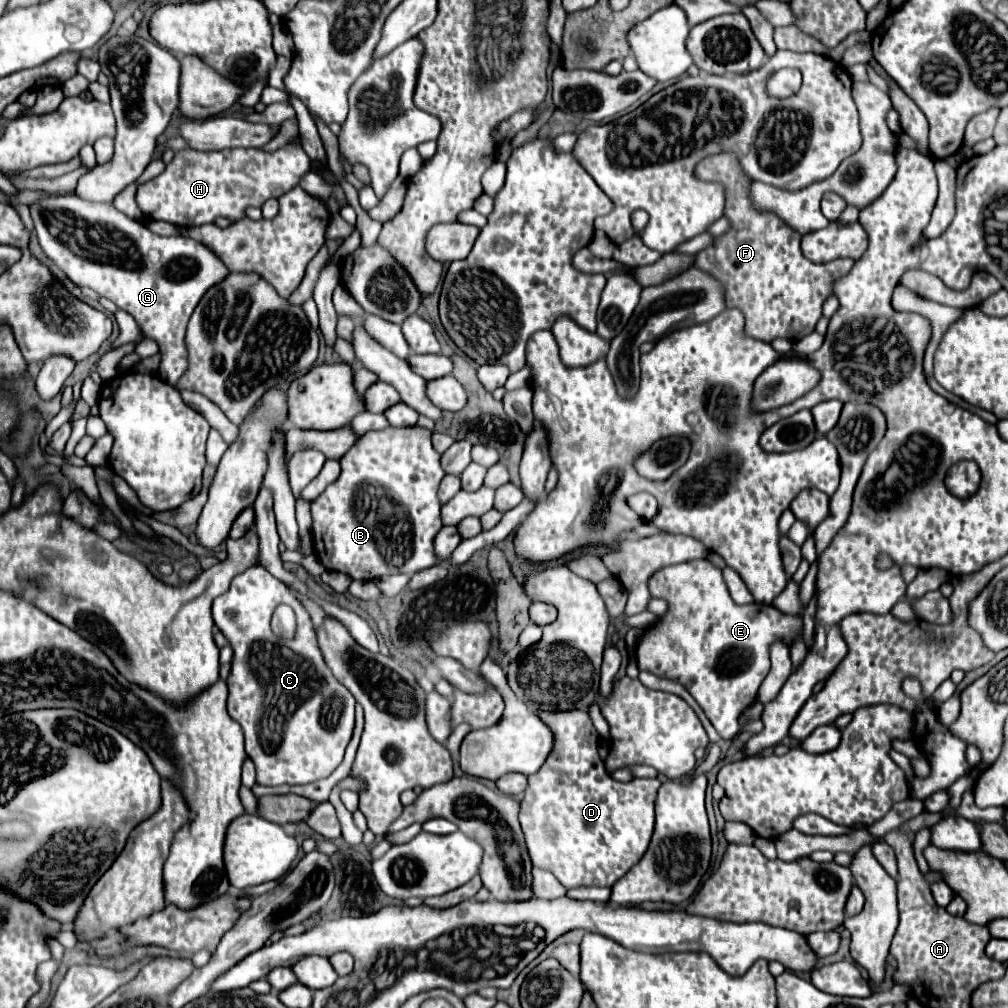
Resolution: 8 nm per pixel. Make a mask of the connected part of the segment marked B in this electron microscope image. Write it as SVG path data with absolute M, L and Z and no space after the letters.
M411 426L411 428L385 428L385 430L379 430L379 432L363 434L359 438L359 444L355 444L355 448L351 448L351 452L347 452L347 456L343 456L339 480L335 480L335 484L329 484L325 488L325 492L311 502L313 548L317 552L317 558L321 560L321 564L327 570L337 570L337 572L343 572L343 574L359 574L359 576L351 576L353 580L375 580L375 578L381 578L381 576L387 576L387 574L415 574L419 570L441 564L439 556L435 554L433 540L435 540L437 532L443 528L441 502L439 502L439 496L437 496L437 490L439 490L443 476L445 476L445 470L441 468L441 454L433 450L429 430L423 430L419 426Z

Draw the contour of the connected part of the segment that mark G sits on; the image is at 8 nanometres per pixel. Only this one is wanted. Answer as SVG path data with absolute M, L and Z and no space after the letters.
M57 196L57 198L43 198L29 206L37 240L47 254L49 260L57 264L57 268L77 286L87 286L95 290L99 296L109 298L121 310L129 312L135 322L139 324L143 336L153 338L159 344L161 364L157 376L167 380L167 384L175 386L179 378L189 370L187 348L185 348L185 328L187 322L199 304L201 296L227 276L227 266L203 244L185 238L185 236L171 236L163 238L151 234L147 226L141 222L121 214L115 210L113 204L85 204L85 200L77 200L77 196Z

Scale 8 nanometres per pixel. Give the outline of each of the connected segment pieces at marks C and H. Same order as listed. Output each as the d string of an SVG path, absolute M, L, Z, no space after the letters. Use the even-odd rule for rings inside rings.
M251 566L237 574L229 590L213 600L213 620L233 646L231 680L229 686L229 716L241 724L245 734L245 752L255 762L257 784L283 786L283 784L307 784L323 776L329 776L343 760L345 748L351 740L355 726L356 700L333 672L323 662L317 634L311 630L311 618L305 606L291 594L291 590L275 580L263 566ZM279 604L289 604L297 616L297 632L293 638L281 638L271 632L271 616Z
M189 148L175 154L165 172L137 188L137 206L145 216L153 220L171 222L179 228L203 226L219 216L241 220L245 208L261 206L269 198L279 198L285 192L299 186L299 180L311 172L311 160L299 148L279 148L273 154L265 154L257 148L233 148L221 152L191 152Z

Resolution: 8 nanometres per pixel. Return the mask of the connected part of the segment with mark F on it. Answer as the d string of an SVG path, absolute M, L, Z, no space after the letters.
M717 154L709 156L707 160L699 162L697 176L701 180L721 182L727 188L727 208L725 216L731 220L731 230L717 238L717 242L711 248L705 248L697 254L695 266L703 272L717 278L725 292L727 292L727 308L739 308L745 314L745 334L755 340L771 342L779 336L797 342L803 336L811 334L815 330L817 320L821 318L821 306L825 298L831 294L831 280L837 280L839 276L847 274L853 268L853 260L835 260L825 264L813 264L801 254L801 234L791 230L785 222L781 222L775 214L757 214L751 208L749 200L749 180L743 176L735 156L731 154Z

